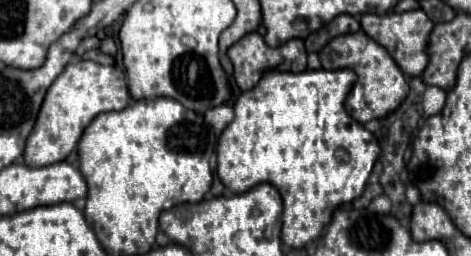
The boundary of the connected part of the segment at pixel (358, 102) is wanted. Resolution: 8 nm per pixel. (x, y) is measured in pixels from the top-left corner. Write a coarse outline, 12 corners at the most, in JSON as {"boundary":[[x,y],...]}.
{"boundary":[[363,30],[331,40],[323,68],[351,68],[345,110],[361,124],[409,92],[395,60]]}

